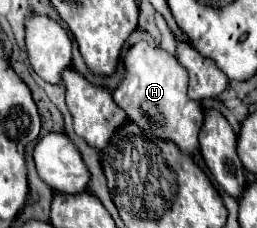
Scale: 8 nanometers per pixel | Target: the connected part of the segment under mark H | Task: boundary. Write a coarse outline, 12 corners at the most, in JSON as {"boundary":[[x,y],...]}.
{"boundary":[[148,41],[112,91],[150,135],[198,149],[204,109],[174,55]]}

